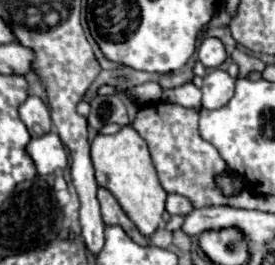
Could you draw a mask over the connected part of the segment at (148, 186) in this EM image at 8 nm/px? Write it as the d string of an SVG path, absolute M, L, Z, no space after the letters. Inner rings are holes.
M131 125L121 127L121 131L117 131L115 135L99 133L91 143L91 159L95 165L97 183L101 187L107 187L115 195L121 209L129 215L129 219L145 237L153 235L163 223L167 193L159 185L155 165L151 161L147 143L141 139L141 135Z

